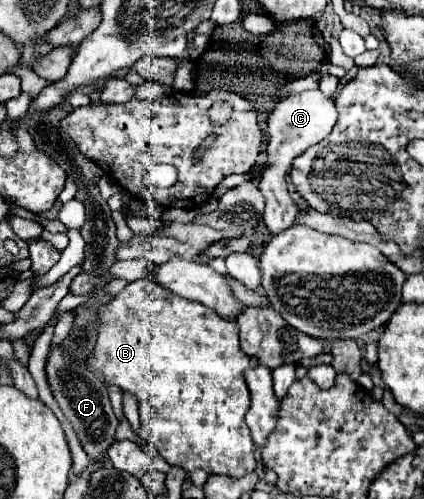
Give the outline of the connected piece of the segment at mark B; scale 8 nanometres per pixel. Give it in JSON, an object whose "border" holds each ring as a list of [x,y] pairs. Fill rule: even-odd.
{"border":[[[149,278],[135,280],[135,282],[127,284],[117,294],[117,298],[113,298],[111,302],[99,306],[97,320],[99,320],[97,342],[95,342],[93,354],[87,360],[87,366],[89,366],[91,372],[95,372],[99,378],[103,378],[105,384],[119,386],[119,388],[123,388],[125,392],[129,392],[129,394],[133,394],[137,398],[139,410],[141,410],[141,438],[149,440],[169,464],[181,464],[187,472],[205,470],[209,474],[225,474],[225,476],[231,476],[231,478],[241,478],[241,476],[245,476],[245,474],[255,470],[255,456],[253,456],[255,444],[251,438],[250,430],[245,424],[245,412],[249,408],[249,390],[247,390],[247,384],[243,380],[243,370],[255,366],[257,360],[249,358],[249,356],[245,356],[241,352],[241,348],[239,348],[239,332],[237,332],[237,328],[235,328],[235,324],[231,320],[221,318],[213,308],[207,308],[201,302],[175,296],[171,290],[167,290],[167,288],[159,286],[159,284],[153,284]]]}

